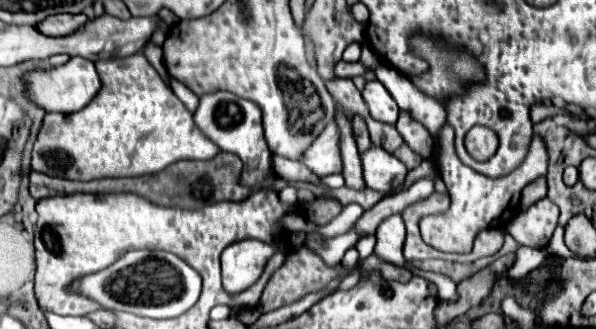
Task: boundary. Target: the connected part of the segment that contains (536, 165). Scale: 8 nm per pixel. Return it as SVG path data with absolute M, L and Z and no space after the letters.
M442 127L436 137L436 163L452 199L450 209L444 213L422 217L420 231L422 231L422 239L436 249L452 251L452 253L468 253L472 249L472 241L478 231L488 227L504 227L516 215L516 209L520 203L520 191L528 183L548 173L548 149L544 149L544 141L540 141L540 135L534 135L522 165L518 165L512 173L504 177L490 179L486 175L476 173L468 165L464 165L458 159L452 141L454 141L452 129Z

